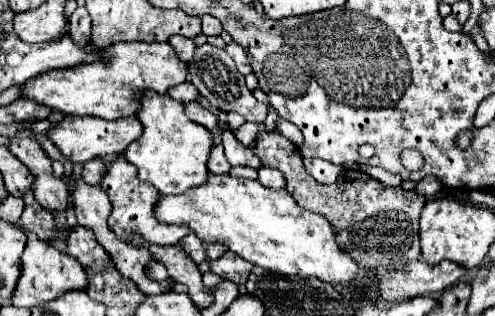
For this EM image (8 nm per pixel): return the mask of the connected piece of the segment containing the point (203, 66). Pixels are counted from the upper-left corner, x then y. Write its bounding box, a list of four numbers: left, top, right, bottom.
[187,45,267,125]

